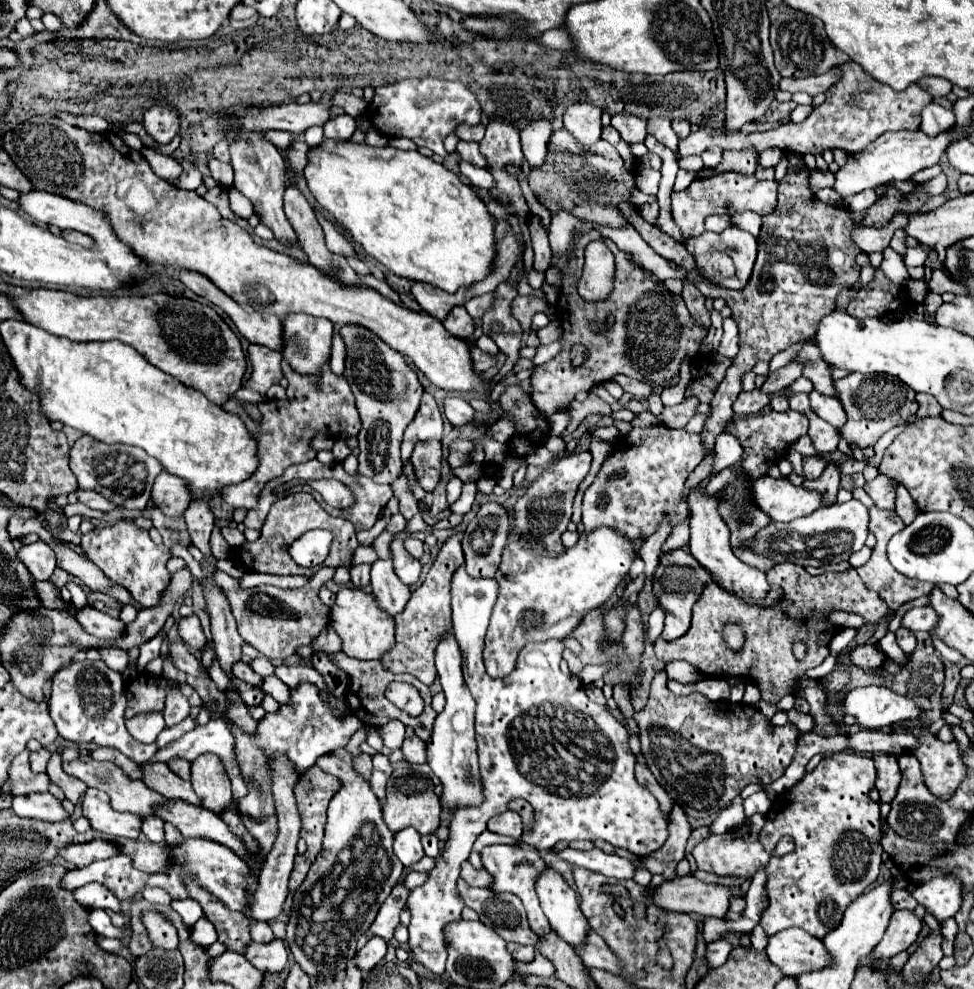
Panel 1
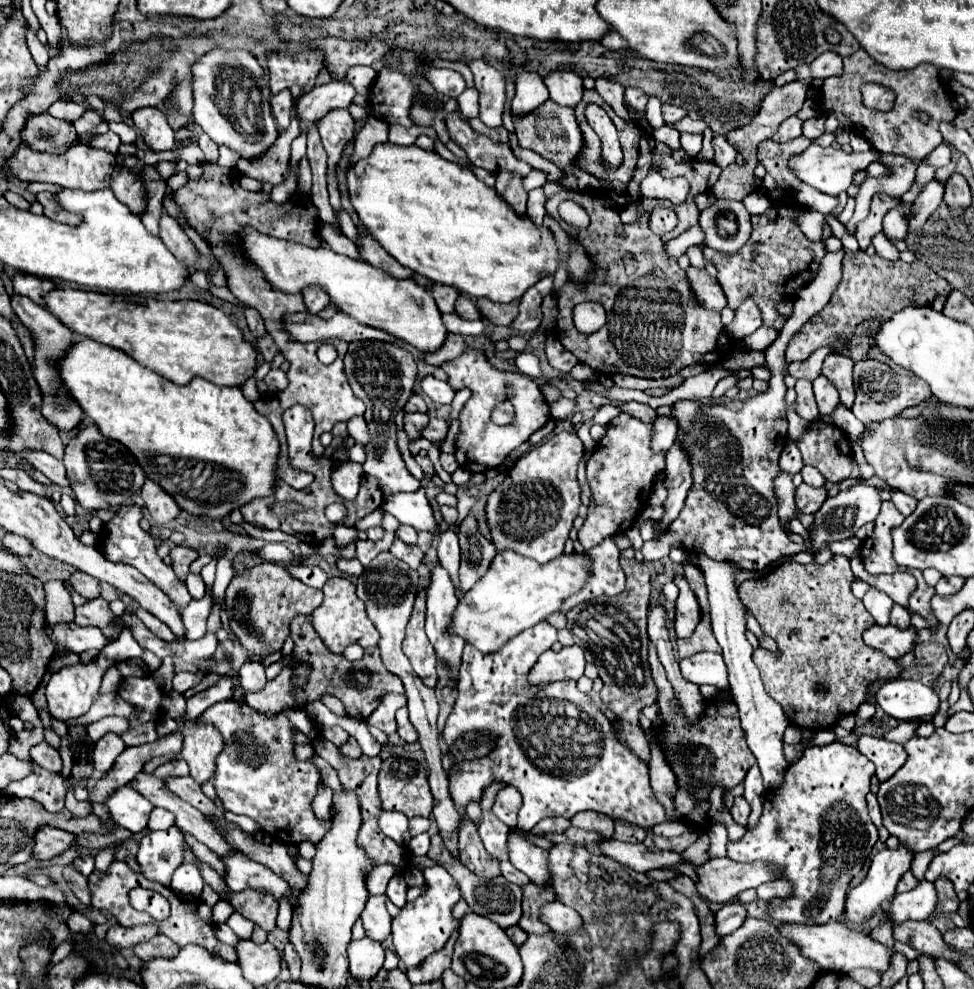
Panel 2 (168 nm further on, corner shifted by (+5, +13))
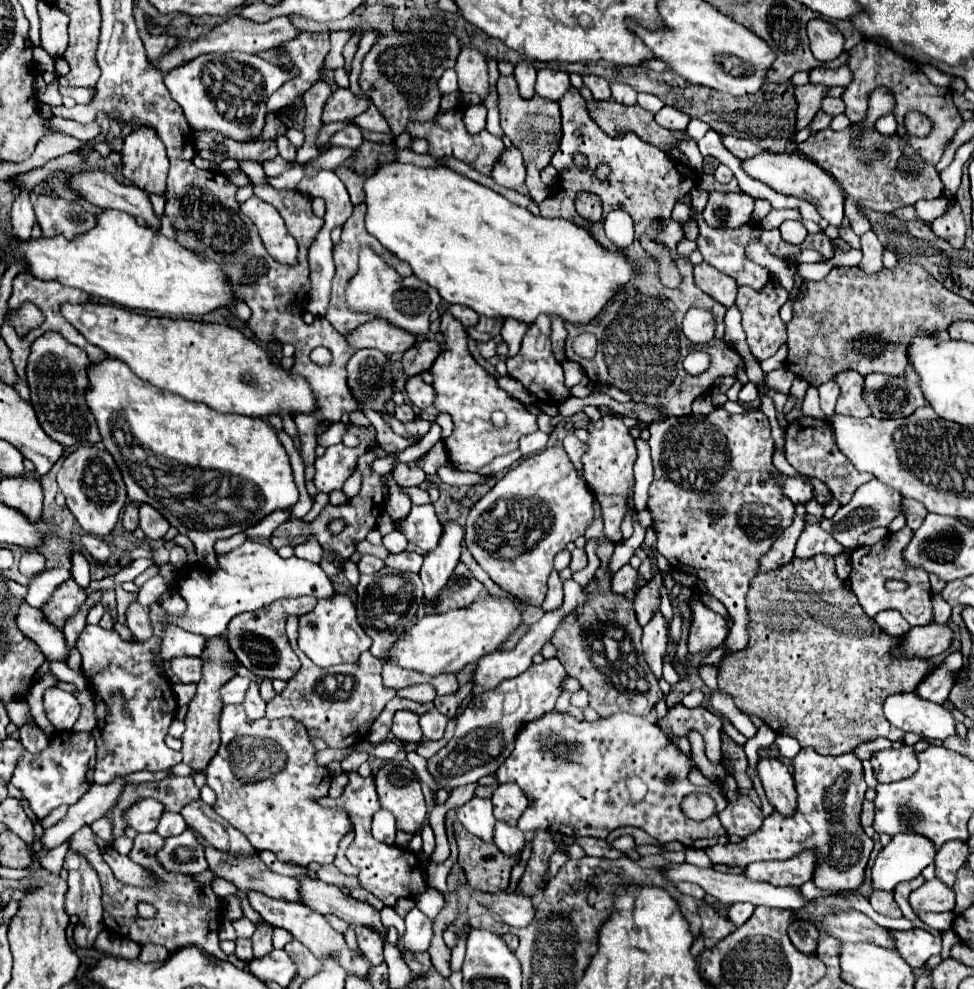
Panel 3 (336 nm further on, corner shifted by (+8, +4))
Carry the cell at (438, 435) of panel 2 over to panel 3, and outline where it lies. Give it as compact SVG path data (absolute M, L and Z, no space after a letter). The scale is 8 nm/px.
M384 411L382 417L384 417L386 425L388 425L394 433L398 433L398 435L402 435L402 437L406 437L406 439L422 437L422 435L426 435L428 429L430 429L430 423L424 421L424 419L414 419L414 421L410 421L410 423L402 423L402 421L398 421L394 415L388 415L388 411Z

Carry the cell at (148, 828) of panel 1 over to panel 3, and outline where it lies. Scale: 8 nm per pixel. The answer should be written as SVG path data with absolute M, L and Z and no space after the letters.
M164 811L162 813L162 819L158 823L158 829L156 833L162 835L162 837L174 837L174 835L180 835L188 829L188 823L184 821L184 817L180 813L170 813L170 811Z

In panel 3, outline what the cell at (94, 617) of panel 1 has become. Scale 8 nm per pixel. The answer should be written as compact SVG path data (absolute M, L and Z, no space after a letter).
M198 657L172 659L170 667L182 683L198 683L202 677L202 661Z

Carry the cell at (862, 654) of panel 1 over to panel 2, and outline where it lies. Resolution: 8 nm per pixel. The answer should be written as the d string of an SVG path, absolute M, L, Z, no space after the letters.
M873 624L869 630L865 630L863 640L867 646L887 654L889 658L899 658L905 652L913 650L913 642L915 642L915 630L907 628L907 630L899 630L895 626L877 626Z

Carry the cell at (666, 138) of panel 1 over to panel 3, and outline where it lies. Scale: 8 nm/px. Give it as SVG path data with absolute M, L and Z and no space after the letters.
M610 83L610 91L612 91L612 97L616 101L620 101L622 105L634 105L636 103L636 91L626 85L626 83Z

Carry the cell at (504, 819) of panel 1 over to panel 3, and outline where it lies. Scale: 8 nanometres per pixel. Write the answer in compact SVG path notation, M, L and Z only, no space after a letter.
M498 785L492 795L494 817L508 825L516 825L518 817L526 811L528 799L518 785Z

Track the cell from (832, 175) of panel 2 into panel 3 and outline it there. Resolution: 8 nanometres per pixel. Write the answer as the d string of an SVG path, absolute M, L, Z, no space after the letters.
M760 153L754 157L748 157L742 161L742 169L746 175L750 175L752 179L758 179L762 183L766 183L768 187L772 187L778 193L784 195L794 195L800 197L808 203L812 203L818 213L834 227L842 225L844 219L844 197L842 197L842 189L836 183L836 179L832 175L828 175L822 167L818 167L816 163L802 159L798 155L778 155L778 153Z

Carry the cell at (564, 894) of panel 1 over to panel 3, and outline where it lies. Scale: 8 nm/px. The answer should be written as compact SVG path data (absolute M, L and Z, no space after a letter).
M496 821L494 825L494 845L508 853L508 855L516 855L524 849L526 845L526 839L524 839L524 833L518 829L518 827L512 827L512 825L502 825L500 821Z

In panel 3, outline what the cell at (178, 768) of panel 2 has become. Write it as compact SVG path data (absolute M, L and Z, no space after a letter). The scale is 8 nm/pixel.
M166 777L158 783L140 783L140 785L126 785L124 791L120 793L114 809L106 813L108 819L112 819L112 837L118 839L124 835L124 829L128 827L126 821L122 821L122 813L134 805L140 799L154 797L166 805L168 811L180 811L186 807L190 801L200 799L200 789L194 785L192 777Z

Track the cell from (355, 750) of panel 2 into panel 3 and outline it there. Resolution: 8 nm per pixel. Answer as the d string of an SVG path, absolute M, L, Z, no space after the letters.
M354 751L352 755L348 755L344 761L342 761L342 767L352 767L352 771L358 771L358 767L368 761L368 753L362 753L362 751Z

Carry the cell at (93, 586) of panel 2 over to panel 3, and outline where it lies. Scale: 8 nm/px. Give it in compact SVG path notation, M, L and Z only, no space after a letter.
M68 579L52 593L50 601L42 605L42 613L56 629L62 629L62 625L82 607L84 601L86 601L84 589L74 579Z

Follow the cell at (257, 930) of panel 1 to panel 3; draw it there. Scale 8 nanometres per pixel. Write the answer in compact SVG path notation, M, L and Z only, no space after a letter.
M236 939L236 951L234 955L244 961L244 963L250 963L252 961L252 941L250 939Z

